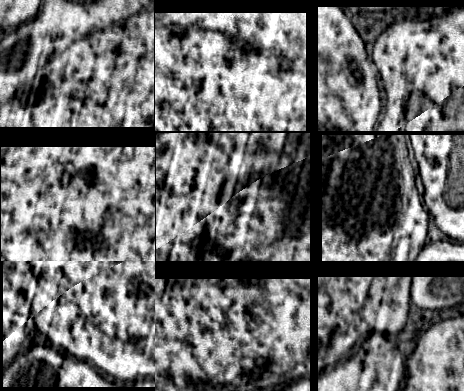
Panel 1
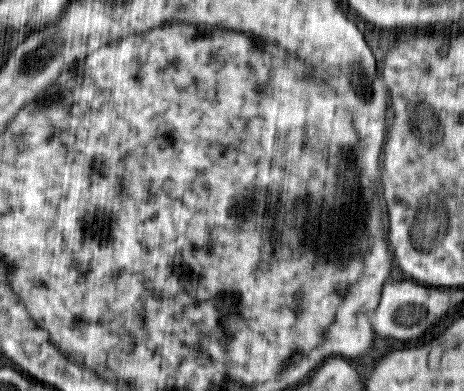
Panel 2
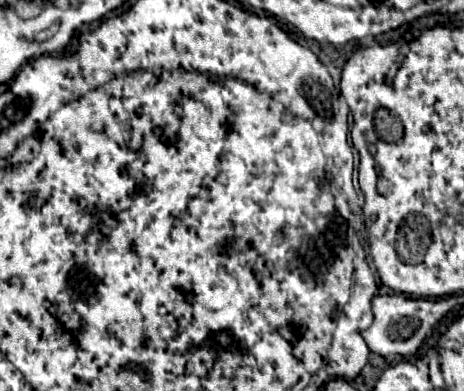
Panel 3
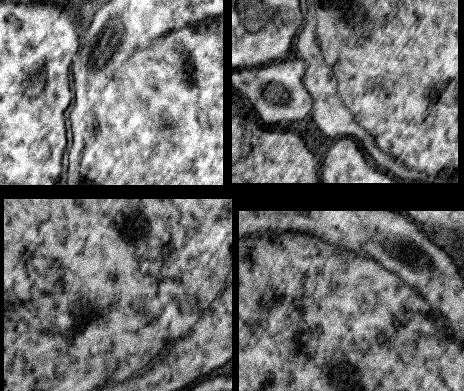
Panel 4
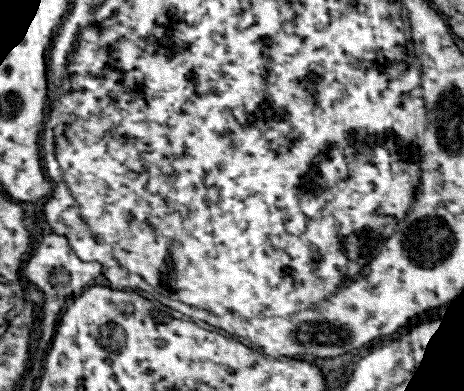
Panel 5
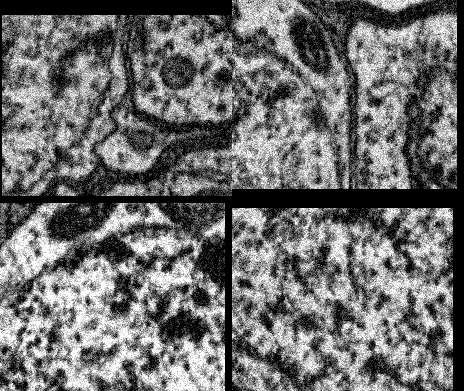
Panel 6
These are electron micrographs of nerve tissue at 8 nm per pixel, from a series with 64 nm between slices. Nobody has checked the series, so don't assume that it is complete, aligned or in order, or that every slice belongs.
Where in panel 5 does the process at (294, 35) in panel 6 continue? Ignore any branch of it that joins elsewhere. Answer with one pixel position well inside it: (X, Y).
(249, 105)

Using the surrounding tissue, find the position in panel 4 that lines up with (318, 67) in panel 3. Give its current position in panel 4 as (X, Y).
(96, 23)

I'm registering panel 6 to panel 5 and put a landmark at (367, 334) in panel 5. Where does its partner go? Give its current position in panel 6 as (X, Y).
(299, 9)

